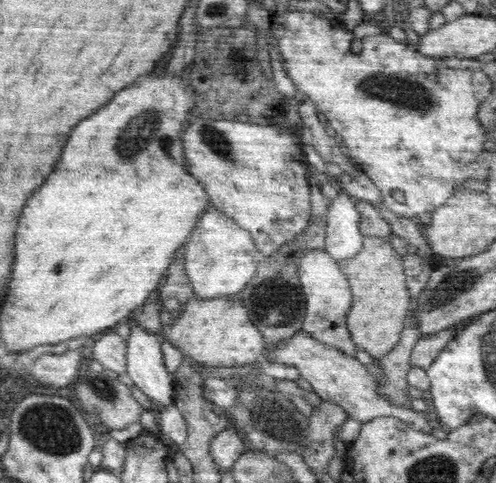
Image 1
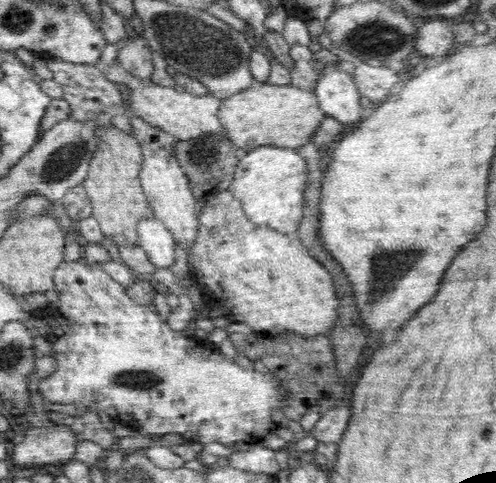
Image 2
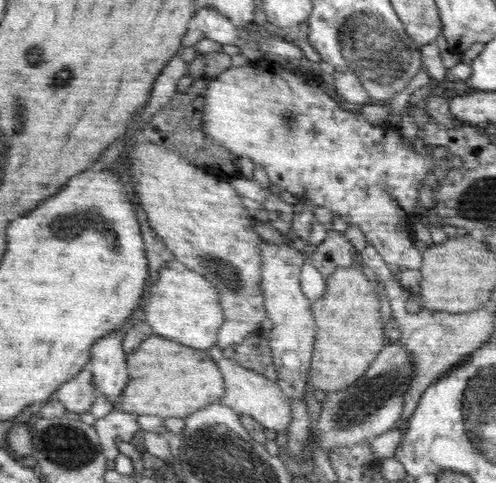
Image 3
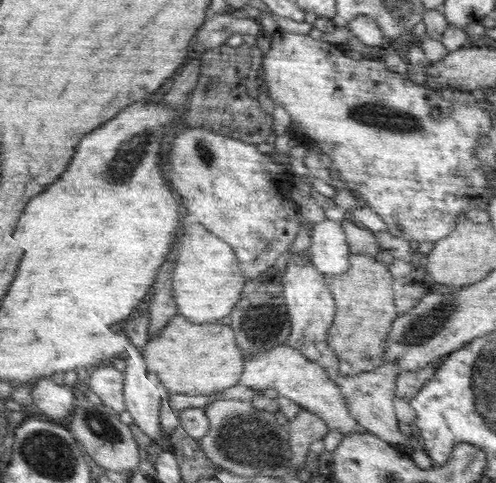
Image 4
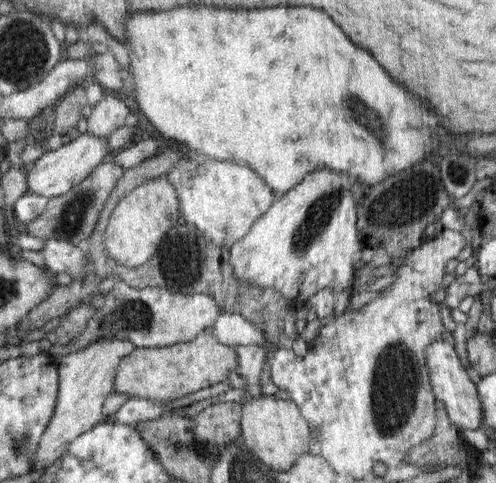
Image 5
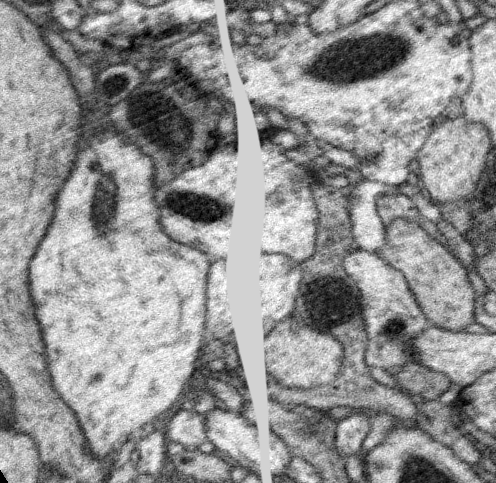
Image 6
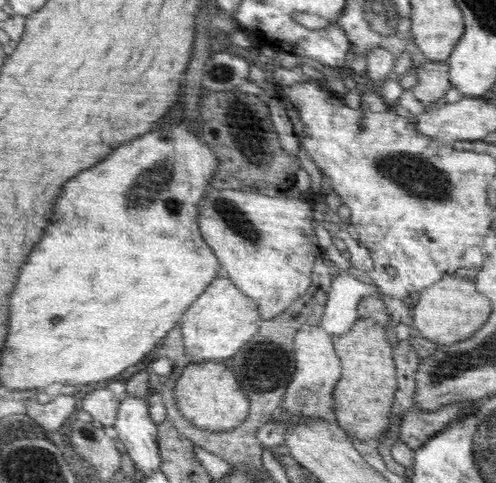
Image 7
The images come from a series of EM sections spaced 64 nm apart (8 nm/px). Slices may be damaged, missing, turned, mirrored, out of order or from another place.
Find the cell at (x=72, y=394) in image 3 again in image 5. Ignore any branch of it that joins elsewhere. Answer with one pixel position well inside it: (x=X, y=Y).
(x=110, y=114)

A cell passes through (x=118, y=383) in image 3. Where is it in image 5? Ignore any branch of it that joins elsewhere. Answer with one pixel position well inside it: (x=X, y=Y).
(x=55, y=174)

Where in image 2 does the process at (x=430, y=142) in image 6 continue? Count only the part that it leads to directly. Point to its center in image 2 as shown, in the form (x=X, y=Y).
(x=25, y=256)

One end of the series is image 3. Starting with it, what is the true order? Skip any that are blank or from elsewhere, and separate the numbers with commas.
3, 2, 4, 1, 7, 6, 5

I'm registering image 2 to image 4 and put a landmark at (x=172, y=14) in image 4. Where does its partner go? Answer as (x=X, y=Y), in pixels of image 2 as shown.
(x=374, y=448)

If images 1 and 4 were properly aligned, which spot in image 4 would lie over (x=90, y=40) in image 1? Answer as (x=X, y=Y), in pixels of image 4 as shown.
(x=88, y=58)

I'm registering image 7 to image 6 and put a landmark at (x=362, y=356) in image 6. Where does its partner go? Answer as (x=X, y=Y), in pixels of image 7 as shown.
(x=261, y=428)

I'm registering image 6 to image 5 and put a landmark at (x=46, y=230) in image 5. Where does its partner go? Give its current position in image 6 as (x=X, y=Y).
(x=330, y=450)

